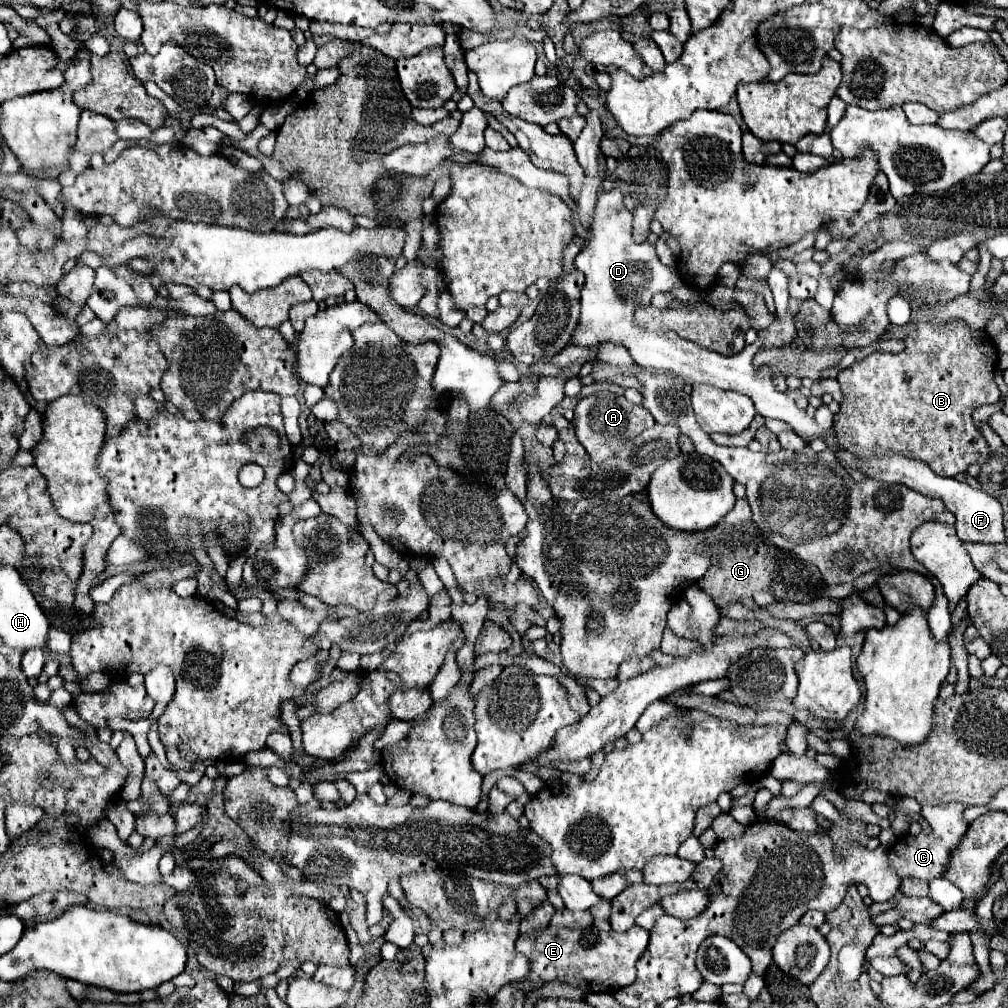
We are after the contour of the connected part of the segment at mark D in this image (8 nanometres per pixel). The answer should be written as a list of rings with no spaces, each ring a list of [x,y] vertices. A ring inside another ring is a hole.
[[[620,189],[602,191],[598,195],[592,233],[594,233],[594,237],[590,241],[586,241],[586,249],[580,251],[576,261],[574,261],[576,269],[580,269],[586,275],[586,283],[582,287],[582,315],[580,315],[578,327],[572,335],[572,345],[590,347],[590,345],[596,345],[596,343],[602,343],[602,341],[626,345],[626,331],[630,331],[630,323],[636,323],[634,321],[636,305],[650,303],[652,295],[658,293],[658,291],[670,291],[672,287],[680,287],[682,279],[676,271],[664,267],[658,261],[658,255],[656,255],[652,245],[648,245],[648,243],[636,245],[632,241],[632,213],[624,207]]]

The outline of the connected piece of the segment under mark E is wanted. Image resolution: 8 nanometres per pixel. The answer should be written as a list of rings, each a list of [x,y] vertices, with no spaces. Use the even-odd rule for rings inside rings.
[[[634,925],[624,933],[574,929],[574,927],[542,927],[532,933],[522,933],[516,941],[516,951],[524,953],[530,961],[528,981],[544,984],[548,981],[568,983],[586,993],[614,993],[628,987],[636,979],[636,961],[648,947],[648,931]]]

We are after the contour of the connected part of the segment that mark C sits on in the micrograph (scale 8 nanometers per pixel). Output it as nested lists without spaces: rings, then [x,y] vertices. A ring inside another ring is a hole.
[[[946,803],[946,805],[934,805],[934,807],[922,807],[922,817],[926,817],[930,831],[922,831],[920,835],[904,835],[900,837],[888,851],[890,861],[894,863],[894,869],[900,877],[912,877],[930,881],[936,877],[942,877],[944,871],[950,865],[952,849],[960,843],[962,835],[968,831],[970,823],[962,817],[966,805],[962,803]]]

